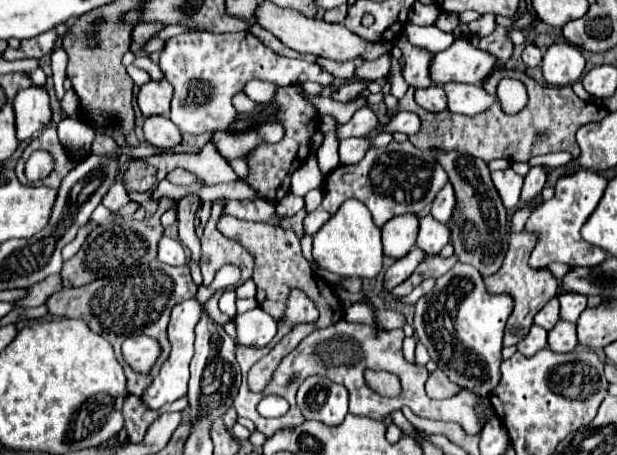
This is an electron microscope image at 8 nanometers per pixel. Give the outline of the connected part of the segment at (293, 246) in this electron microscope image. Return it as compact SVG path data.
M220 216L218 220L218 230L226 236L232 238L236 242L240 242L254 258L254 274L252 280L258 286L258 306L266 312L270 312L276 320L284 318L284 310L286 310L286 298L290 296L292 290L302 290L318 308L320 318L316 322L318 328L326 328L334 322L338 322L344 316L344 304L342 300L334 294L332 286L322 280L318 274L312 272L308 260L302 256L300 250L300 240L294 234L294 230L284 228L284 226L270 226L264 222L244 222L238 220L234 216Z

